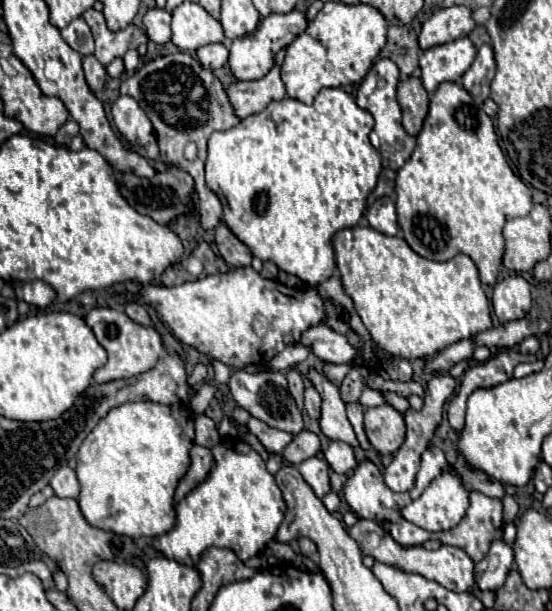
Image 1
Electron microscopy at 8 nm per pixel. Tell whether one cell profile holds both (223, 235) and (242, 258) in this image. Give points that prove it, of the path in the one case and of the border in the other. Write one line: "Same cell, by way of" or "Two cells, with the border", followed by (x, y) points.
Same cell, by way of (233, 248)

